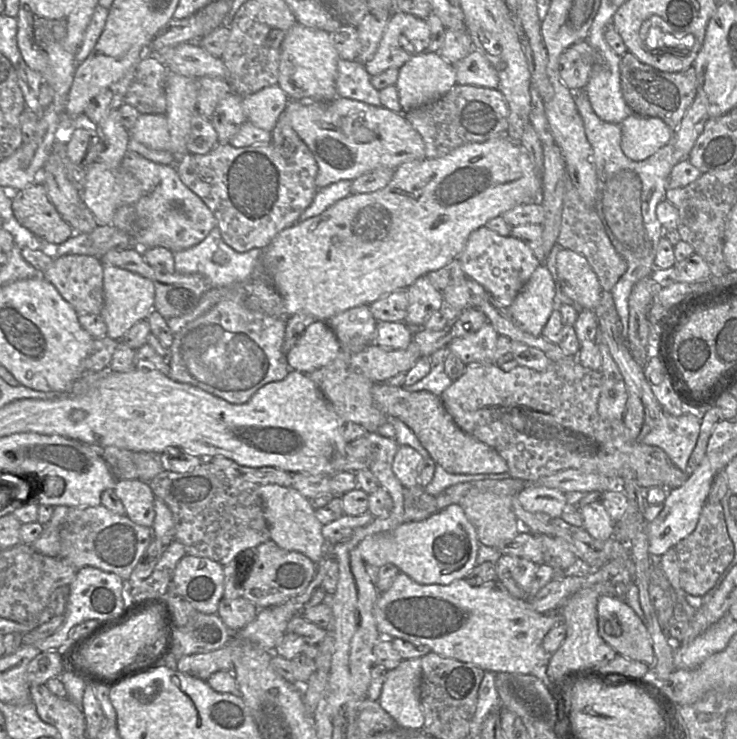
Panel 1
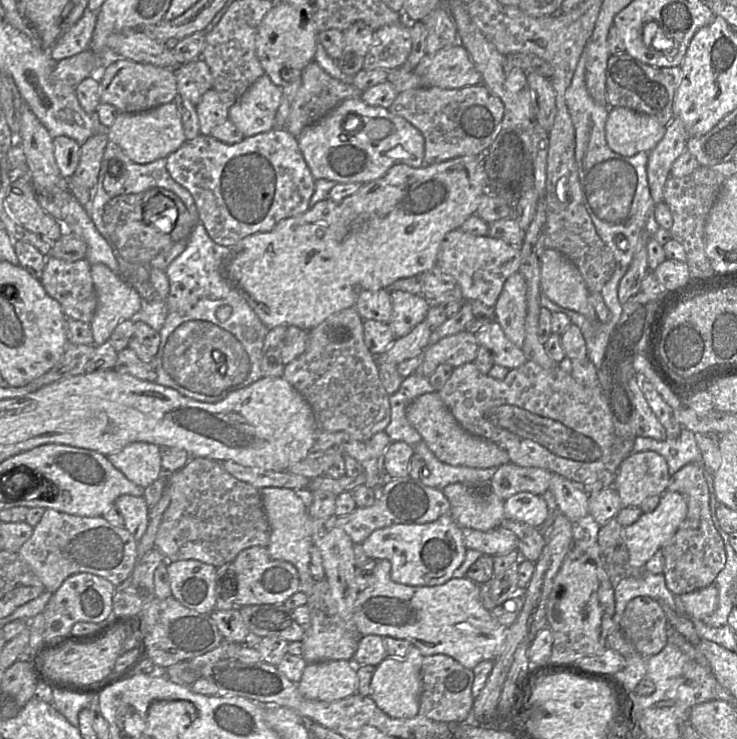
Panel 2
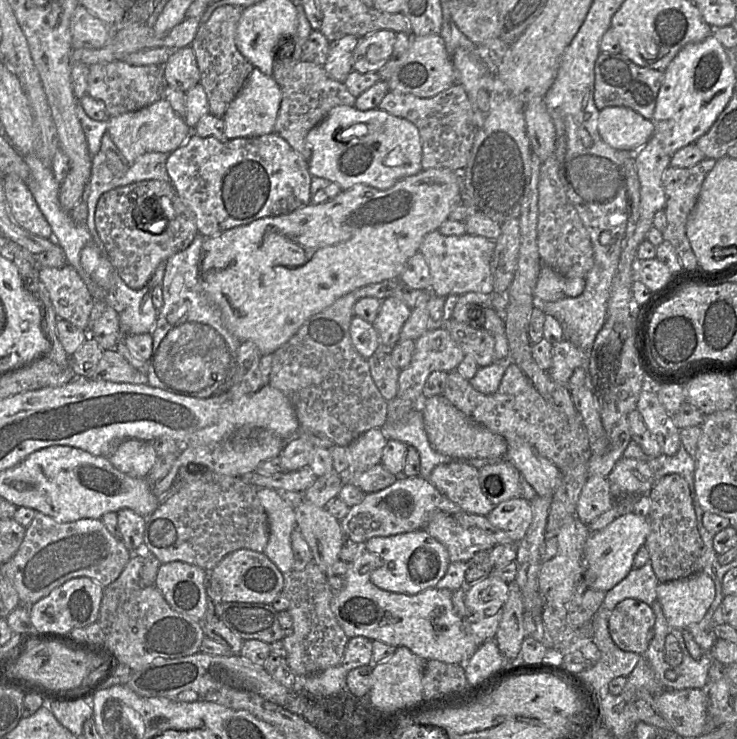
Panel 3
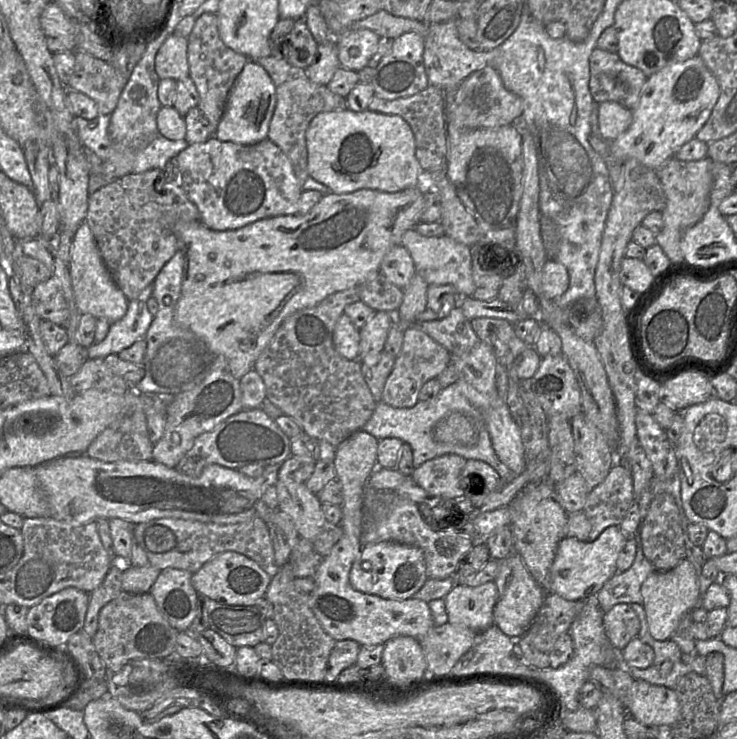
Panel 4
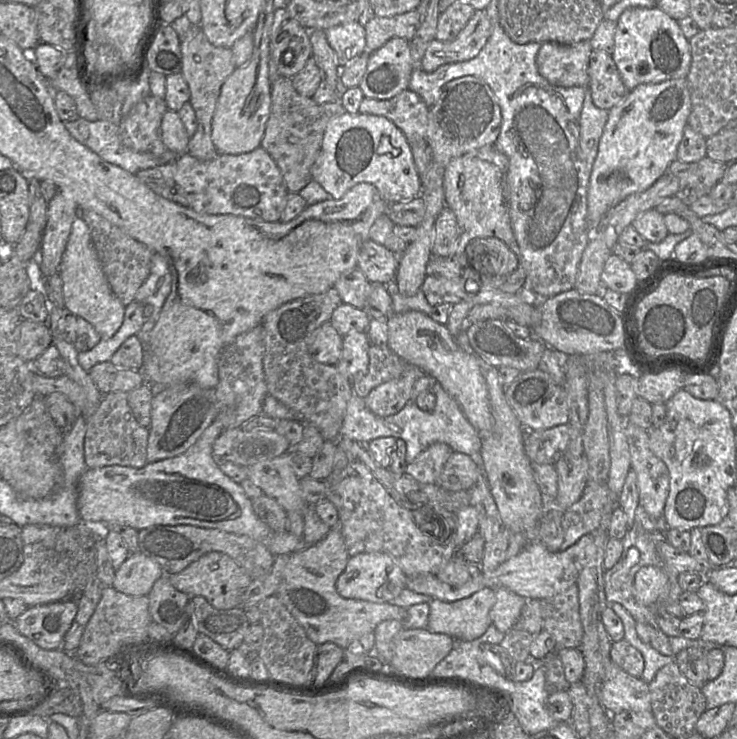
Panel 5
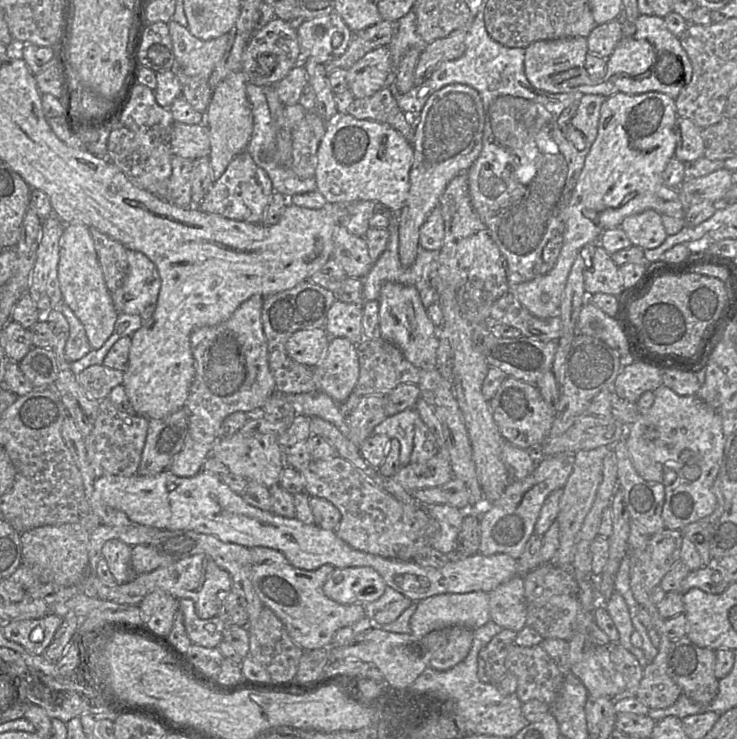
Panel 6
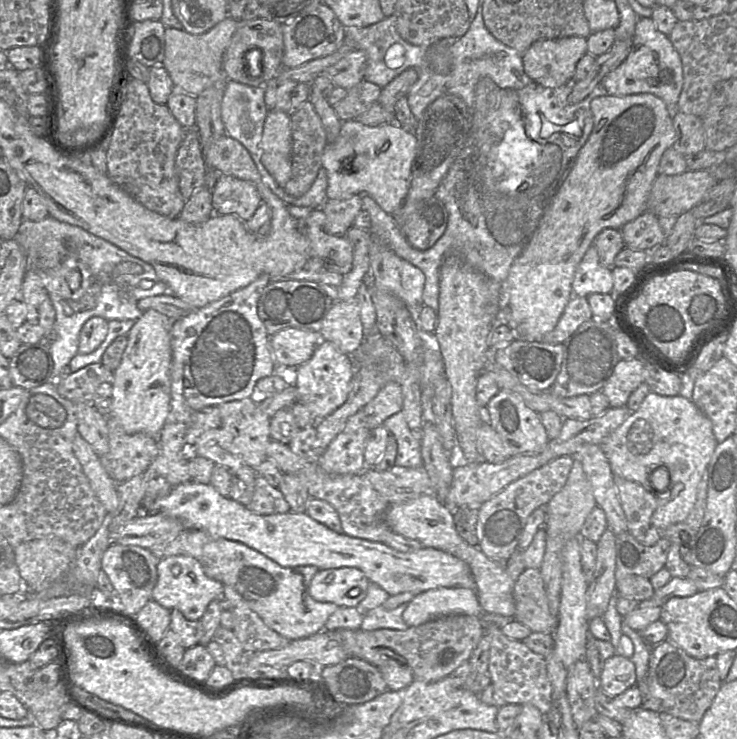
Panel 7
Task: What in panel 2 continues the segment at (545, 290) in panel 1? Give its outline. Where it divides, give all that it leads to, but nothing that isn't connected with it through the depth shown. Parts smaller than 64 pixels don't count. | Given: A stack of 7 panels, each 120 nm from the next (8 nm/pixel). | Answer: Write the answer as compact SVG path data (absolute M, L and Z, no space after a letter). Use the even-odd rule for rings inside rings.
M516 272L505 281L494 312L495 321L506 337L520 348L525 338L526 310L526 282L523 275Z

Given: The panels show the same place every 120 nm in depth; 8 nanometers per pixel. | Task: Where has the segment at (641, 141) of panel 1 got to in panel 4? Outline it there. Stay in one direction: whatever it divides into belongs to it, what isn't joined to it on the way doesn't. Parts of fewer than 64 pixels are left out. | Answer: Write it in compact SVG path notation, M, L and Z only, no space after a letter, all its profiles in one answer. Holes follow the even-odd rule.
M617 102L600 103L596 112L599 135L607 142L621 136L632 122L631 111Z

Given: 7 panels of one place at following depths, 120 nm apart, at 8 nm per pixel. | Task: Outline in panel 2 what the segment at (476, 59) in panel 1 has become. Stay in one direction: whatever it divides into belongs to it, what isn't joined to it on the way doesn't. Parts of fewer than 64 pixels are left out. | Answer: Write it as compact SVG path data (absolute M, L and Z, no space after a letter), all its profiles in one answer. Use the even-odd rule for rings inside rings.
M460 44L425 55L415 66L414 72L422 85L427 87L455 89L482 83L480 73Z

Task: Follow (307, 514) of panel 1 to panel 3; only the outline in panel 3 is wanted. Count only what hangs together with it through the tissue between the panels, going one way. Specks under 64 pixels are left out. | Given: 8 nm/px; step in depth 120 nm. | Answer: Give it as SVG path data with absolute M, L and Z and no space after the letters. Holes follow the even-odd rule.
M259 488L258 497L269 525L269 540L264 553L283 574L291 572L294 555L290 536L297 526L295 509L274 489Z

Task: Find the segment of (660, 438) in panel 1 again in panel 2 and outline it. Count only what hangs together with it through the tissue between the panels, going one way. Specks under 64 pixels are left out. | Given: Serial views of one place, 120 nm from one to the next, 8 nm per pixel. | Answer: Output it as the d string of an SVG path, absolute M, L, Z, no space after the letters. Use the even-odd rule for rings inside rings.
M683 427L679 437L675 439L666 438L663 441L636 436L633 452L641 451L655 451L663 456L667 462L670 475L673 475L689 463L700 464L703 467L710 493L715 493L713 476L709 473L707 466L703 464L701 452L697 446L693 431Z

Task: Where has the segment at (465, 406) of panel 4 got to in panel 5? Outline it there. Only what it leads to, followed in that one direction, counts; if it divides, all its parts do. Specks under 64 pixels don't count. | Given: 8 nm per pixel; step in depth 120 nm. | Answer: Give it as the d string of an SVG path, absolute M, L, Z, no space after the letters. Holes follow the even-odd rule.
M436 384L434 390L436 404L432 411L422 411L413 401L409 402L398 413L386 417L374 414L366 406L364 398L353 393L346 407L340 434L361 444L367 444L380 437L400 438L406 443L405 459L407 464L411 463L424 449L435 442L445 443L453 451L461 452L468 456L481 456L481 436L468 421L456 400L440 384Z

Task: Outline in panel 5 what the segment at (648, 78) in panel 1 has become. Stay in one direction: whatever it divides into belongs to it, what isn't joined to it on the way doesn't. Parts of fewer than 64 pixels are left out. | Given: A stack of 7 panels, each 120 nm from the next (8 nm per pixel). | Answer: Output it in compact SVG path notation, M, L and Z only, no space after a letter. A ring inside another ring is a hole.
M592 49L588 76L588 90L594 104L600 109L608 111L623 101L630 92L623 84L612 56L604 51Z

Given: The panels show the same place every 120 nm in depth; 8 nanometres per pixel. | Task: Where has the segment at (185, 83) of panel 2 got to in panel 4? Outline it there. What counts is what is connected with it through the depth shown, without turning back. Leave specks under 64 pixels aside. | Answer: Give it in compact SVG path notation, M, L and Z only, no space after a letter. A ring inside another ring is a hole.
M171 33L155 56L155 71L160 79L175 81L189 77L187 38Z

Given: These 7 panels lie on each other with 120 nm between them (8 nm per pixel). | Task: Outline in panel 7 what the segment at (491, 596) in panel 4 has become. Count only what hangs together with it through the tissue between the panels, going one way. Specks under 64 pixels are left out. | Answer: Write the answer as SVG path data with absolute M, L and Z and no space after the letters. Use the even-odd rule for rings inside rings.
M436 587L421 592L408 602L403 612L403 620L411 627L452 614L476 617L484 614L475 589Z

